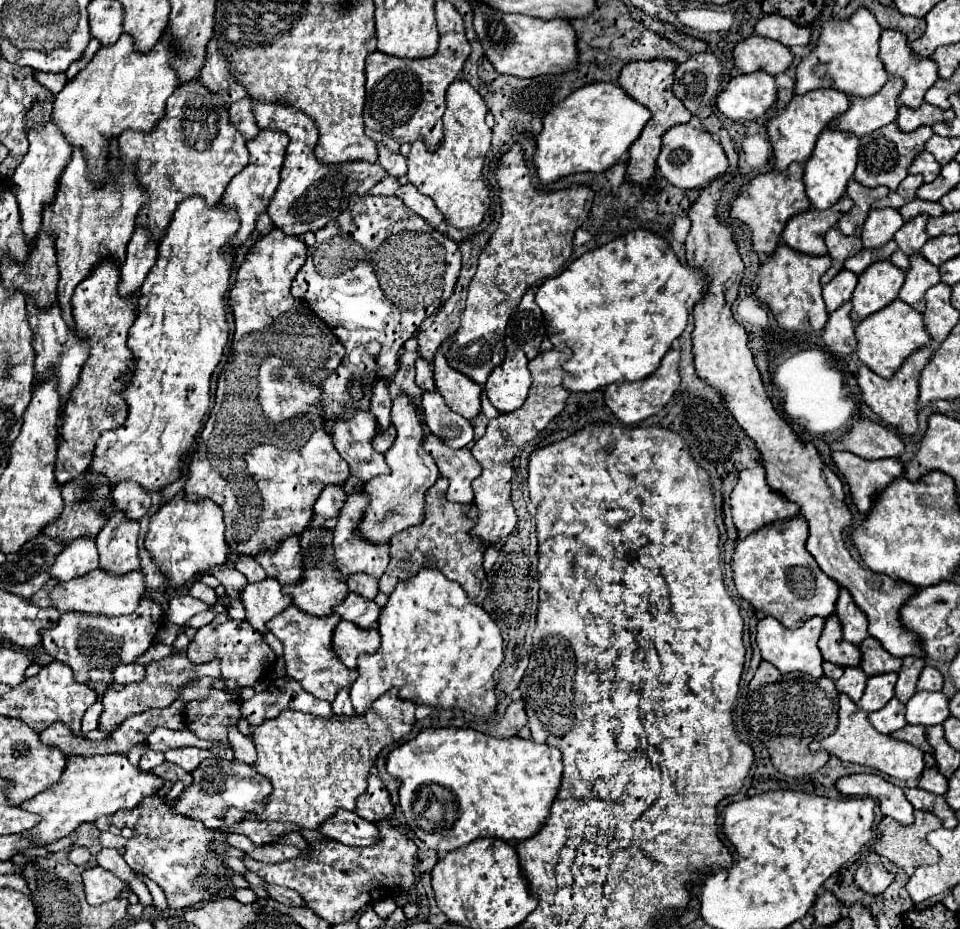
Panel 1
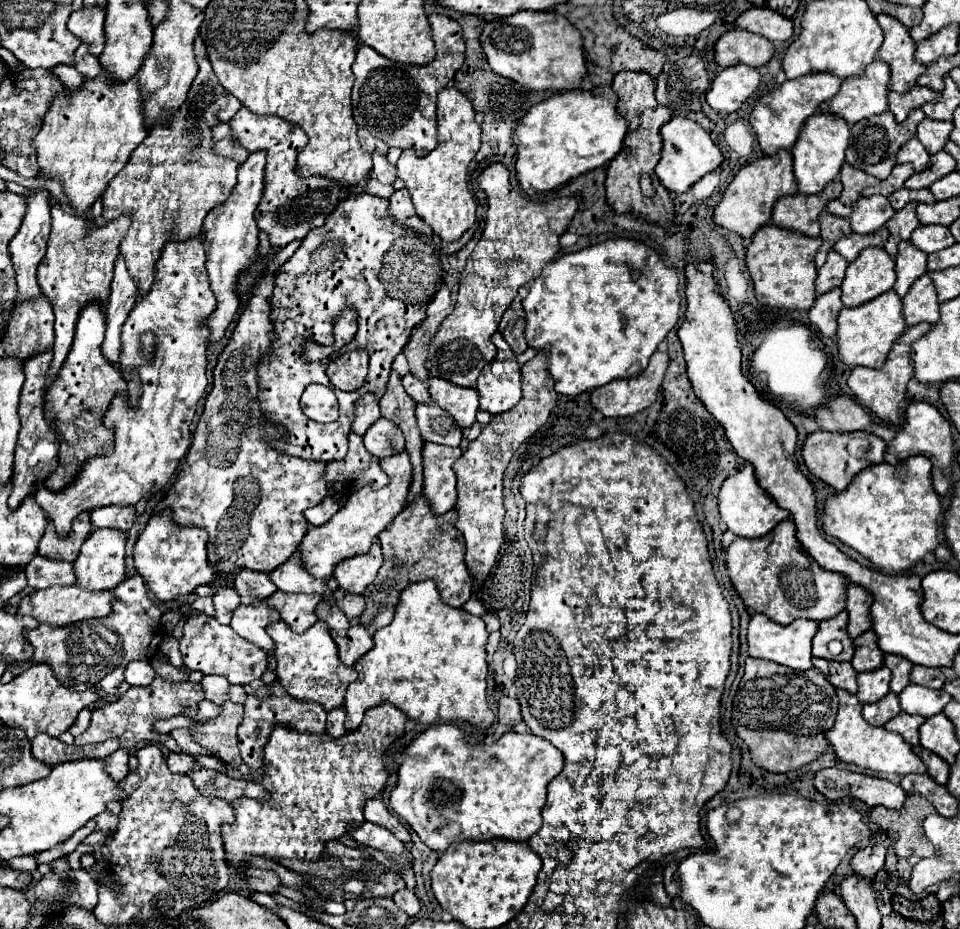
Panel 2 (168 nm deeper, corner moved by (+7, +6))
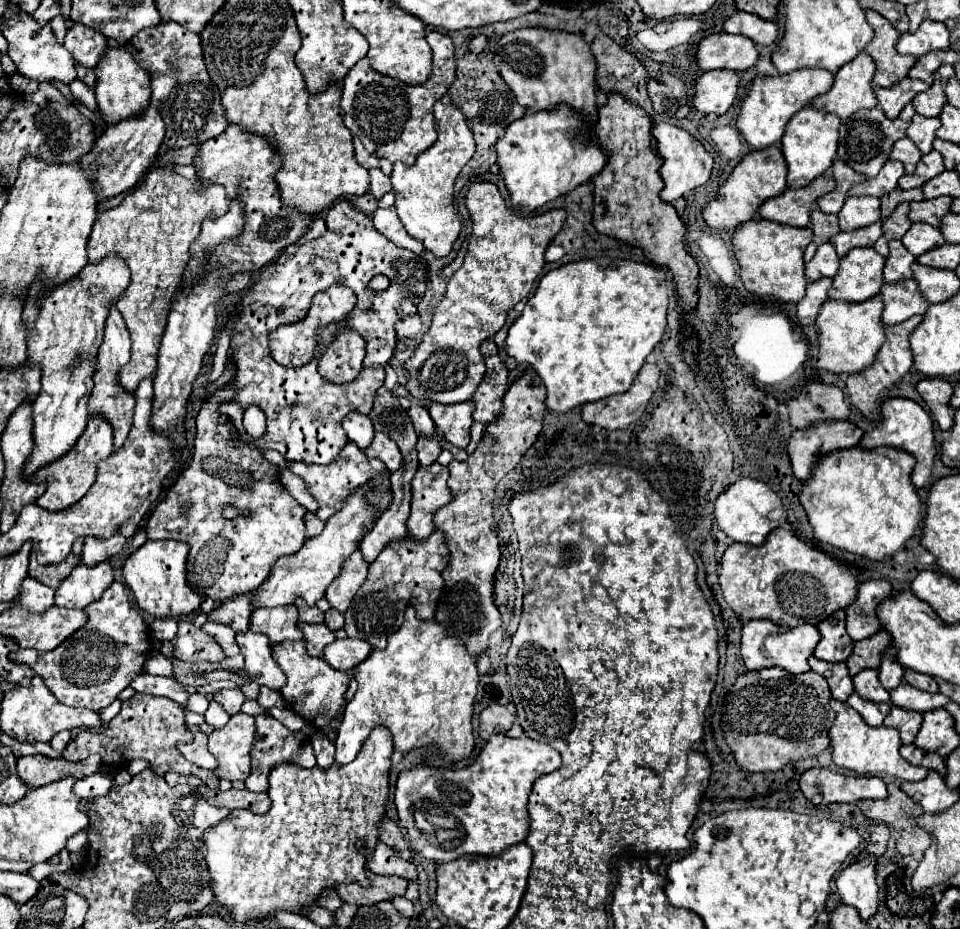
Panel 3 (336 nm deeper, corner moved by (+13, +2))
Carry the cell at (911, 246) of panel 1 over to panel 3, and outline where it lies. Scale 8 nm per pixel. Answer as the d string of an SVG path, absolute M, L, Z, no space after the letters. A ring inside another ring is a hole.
M903 202L895 208L895 212L883 220L883 236L875 242L875 250L881 254L881 256L887 256L889 254L889 248L887 248L887 242L889 240L895 240L895 238L903 238L903 234L909 230L911 226L911 220L907 218L909 214L909 204Z

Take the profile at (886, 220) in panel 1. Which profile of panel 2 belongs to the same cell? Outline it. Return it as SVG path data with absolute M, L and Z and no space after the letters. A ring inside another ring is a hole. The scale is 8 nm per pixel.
M869 196L869 198L859 198L853 208L851 228L857 234L871 234L877 232L885 226L889 218L893 218L895 210L891 208L889 200L885 196Z

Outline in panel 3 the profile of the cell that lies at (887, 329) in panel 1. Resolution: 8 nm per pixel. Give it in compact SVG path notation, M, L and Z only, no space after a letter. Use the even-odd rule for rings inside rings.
M873 296L867 302L843 302L843 300L827 300L817 314L817 344L819 358L817 366L833 372L833 374L855 374L873 364L883 340L883 300L881 296Z

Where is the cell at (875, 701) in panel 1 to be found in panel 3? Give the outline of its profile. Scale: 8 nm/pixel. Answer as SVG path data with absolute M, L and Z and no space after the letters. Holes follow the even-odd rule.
M863 670L855 678L855 692L871 702L889 702L889 692L879 684L877 670Z

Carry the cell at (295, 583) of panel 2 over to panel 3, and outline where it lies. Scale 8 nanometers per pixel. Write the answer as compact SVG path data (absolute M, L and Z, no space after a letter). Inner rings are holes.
M297 600L295 606L299 610L299 622L305 622L305 624L321 624L323 622L323 612L317 606L309 608L303 600Z

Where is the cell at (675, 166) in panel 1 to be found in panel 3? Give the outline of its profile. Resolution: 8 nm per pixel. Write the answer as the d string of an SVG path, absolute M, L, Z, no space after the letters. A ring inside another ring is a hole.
M657 122L657 124L653 124L651 134L657 140L657 154L663 158L663 166L659 170L663 182L665 182L665 188L659 194L663 202L673 202L673 200L681 198L683 194L695 190L697 186L703 186L709 180L711 168L713 168L713 158L703 148L703 144L697 138L693 138L687 130L667 124L667 122Z

